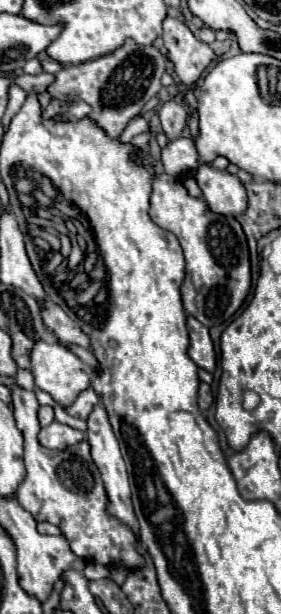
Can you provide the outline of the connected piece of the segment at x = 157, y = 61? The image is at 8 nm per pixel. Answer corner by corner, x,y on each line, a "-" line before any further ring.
127,40
119,50
83,62
65,66
61,72
53,74
53,82
47,86
51,100
61,102
85,102
91,106
87,118
91,118
99,128
107,132
111,138
119,138
127,124
137,118
143,106
161,90
161,76
165,72
167,58
155,46
137,46

